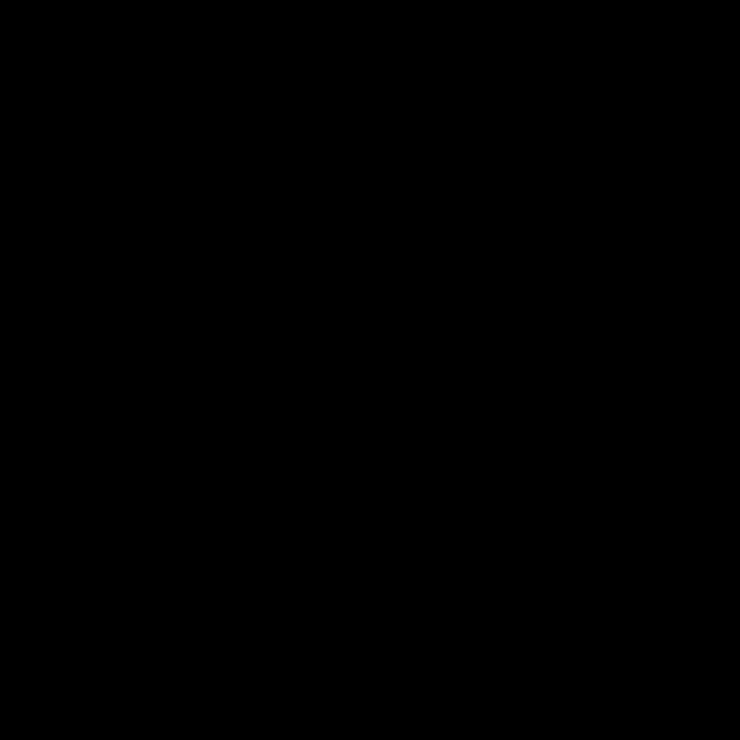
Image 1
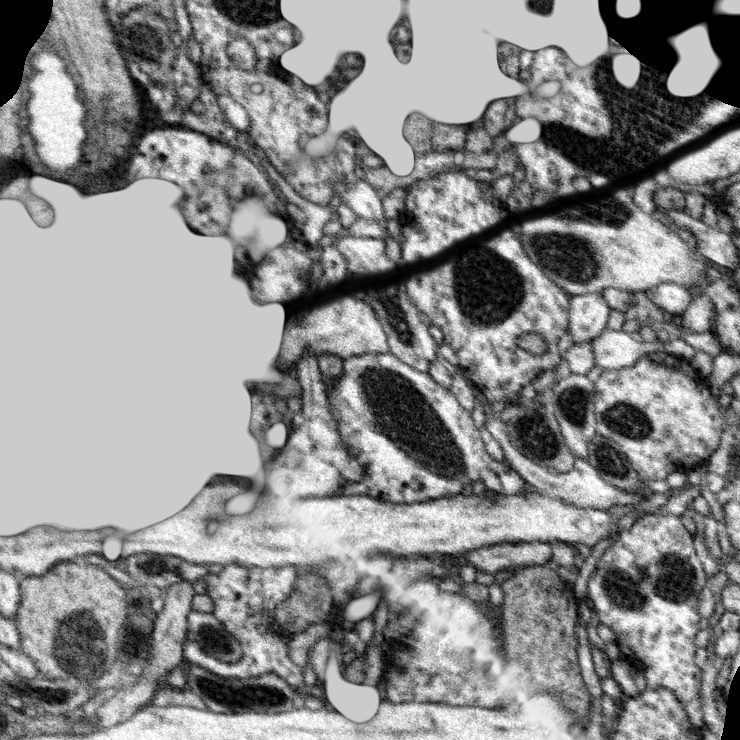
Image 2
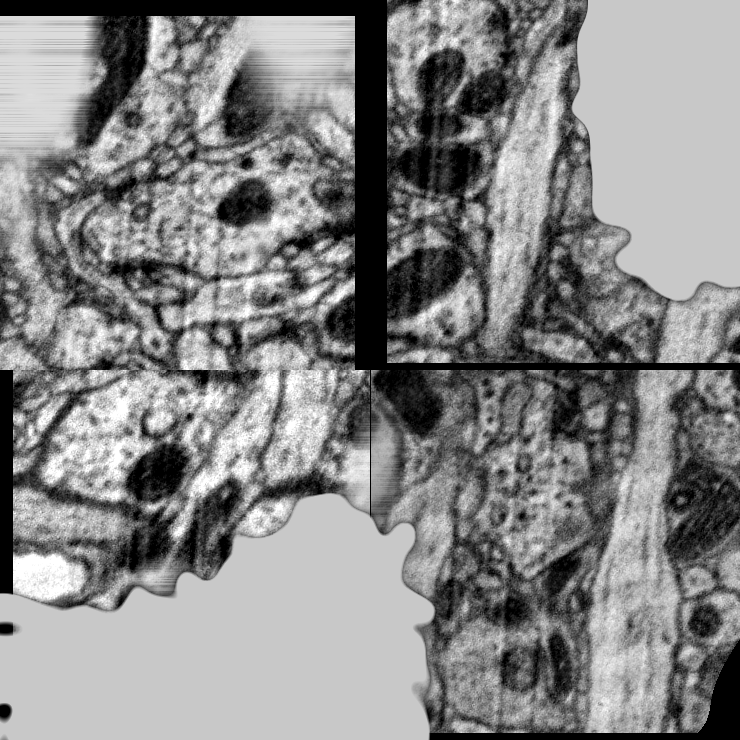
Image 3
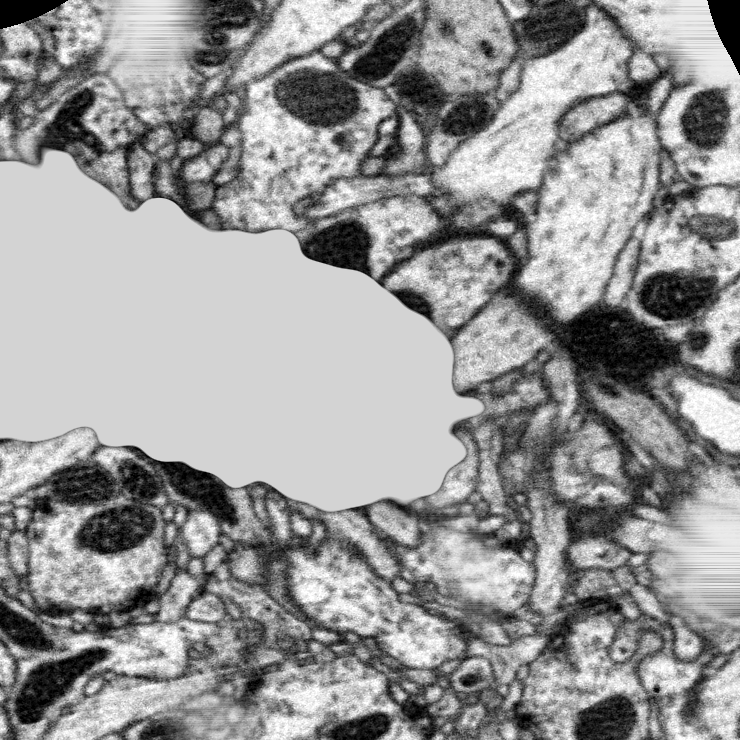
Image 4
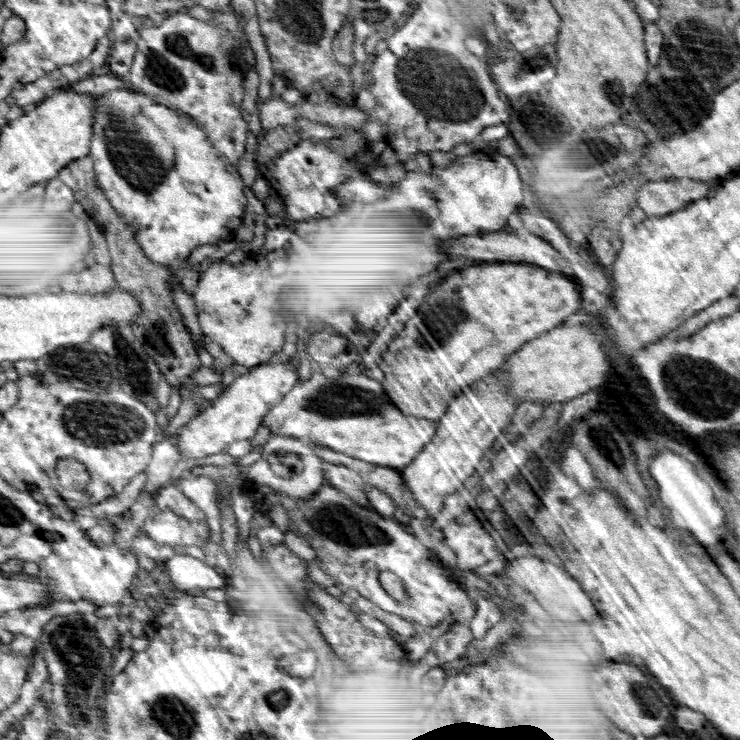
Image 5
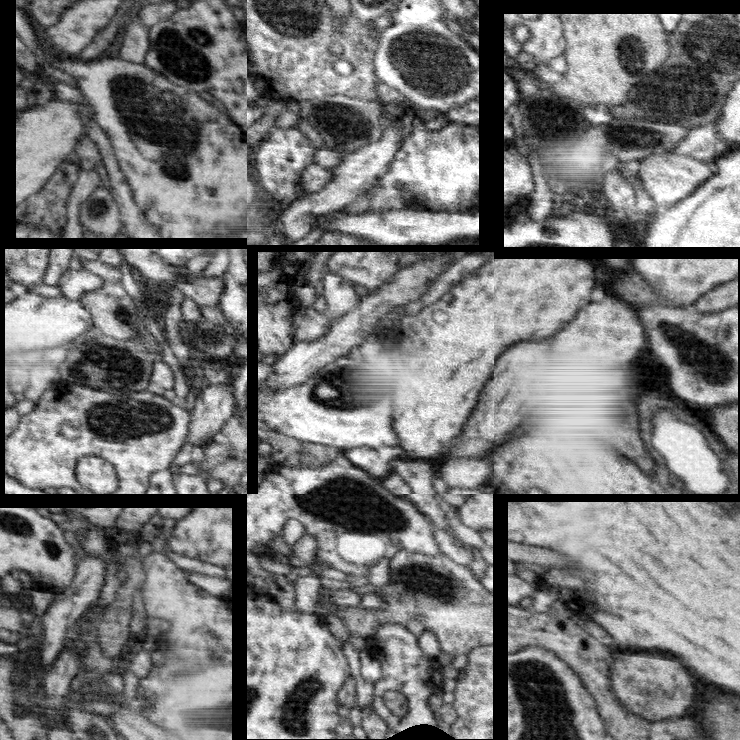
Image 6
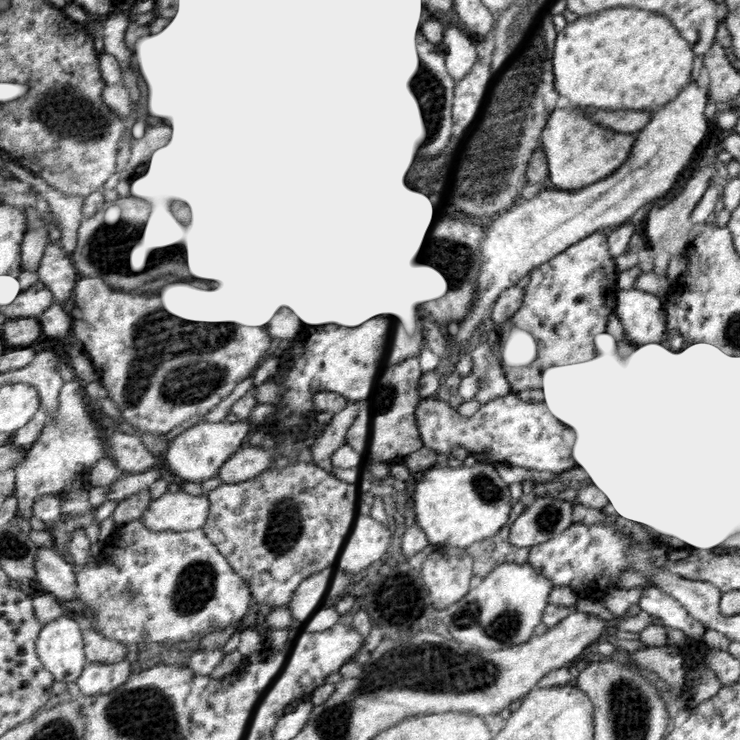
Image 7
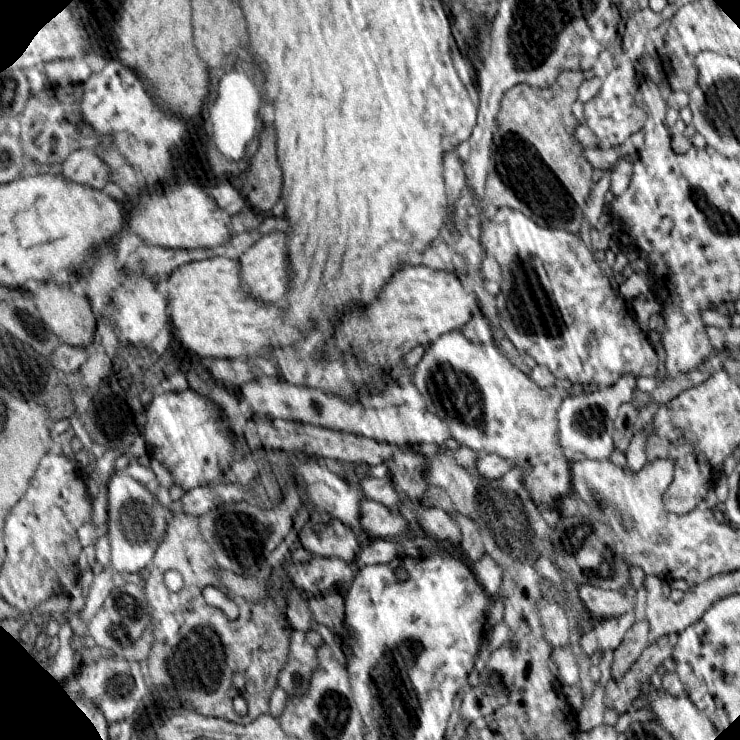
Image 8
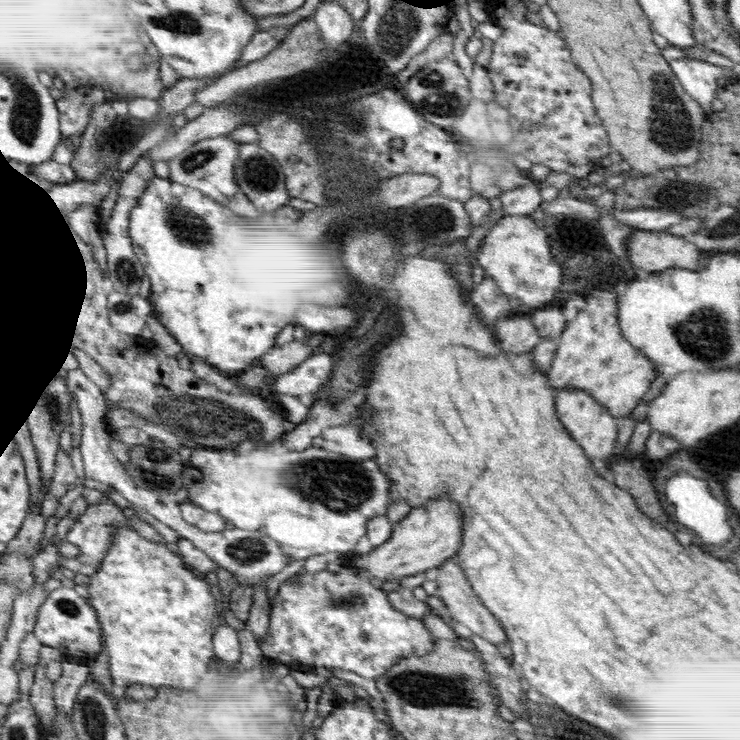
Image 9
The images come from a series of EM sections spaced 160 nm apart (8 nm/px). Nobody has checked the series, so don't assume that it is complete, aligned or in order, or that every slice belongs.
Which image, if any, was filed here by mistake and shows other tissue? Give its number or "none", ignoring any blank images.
7

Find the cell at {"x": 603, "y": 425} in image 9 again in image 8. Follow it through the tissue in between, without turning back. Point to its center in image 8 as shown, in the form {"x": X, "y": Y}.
{"x": 262, "y": 274}

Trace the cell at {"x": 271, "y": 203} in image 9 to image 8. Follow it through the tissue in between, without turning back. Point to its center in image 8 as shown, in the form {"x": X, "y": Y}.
{"x": 295, "y": 678}

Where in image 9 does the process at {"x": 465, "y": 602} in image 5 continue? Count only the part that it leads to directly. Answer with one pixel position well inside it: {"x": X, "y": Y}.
{"x": 343, "y": 620}

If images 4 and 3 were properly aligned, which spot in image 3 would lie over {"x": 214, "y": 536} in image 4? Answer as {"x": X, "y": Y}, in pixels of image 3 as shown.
{"x": 327, "y": 165}

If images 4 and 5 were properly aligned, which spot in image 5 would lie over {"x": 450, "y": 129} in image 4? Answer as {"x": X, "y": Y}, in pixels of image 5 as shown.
{"x": 552, "y": 164}

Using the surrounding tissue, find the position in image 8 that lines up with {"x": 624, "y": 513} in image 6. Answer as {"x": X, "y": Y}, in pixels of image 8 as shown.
{"x": 342, "y": 100}

